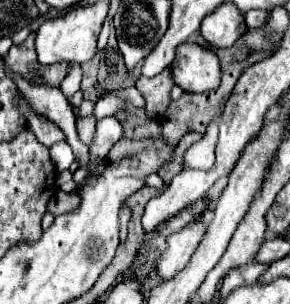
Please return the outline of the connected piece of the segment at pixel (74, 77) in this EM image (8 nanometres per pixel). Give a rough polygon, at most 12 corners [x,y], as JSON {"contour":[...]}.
{"contour":[[72,65],[60,83],[60,91],[70,101],[80,89],[80,65]]}

